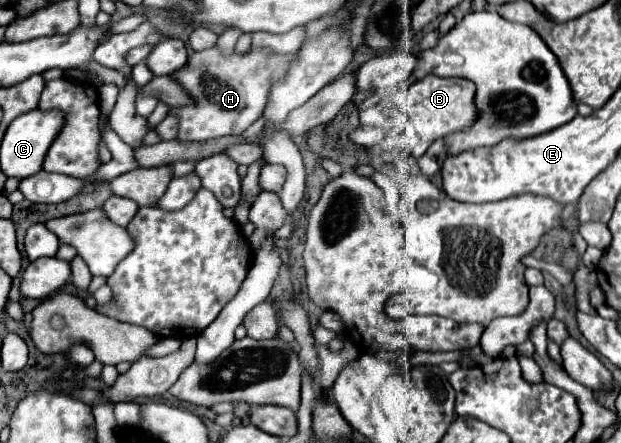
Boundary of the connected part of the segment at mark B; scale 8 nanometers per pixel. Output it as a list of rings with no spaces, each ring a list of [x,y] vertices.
[[[426,75],[418,79],[414,85],[408,89],[400,89],[394,95],[382,95],[380,103],[388,107],[400,109],[404,115],[410,117],[414,129],[424,137],[434,143],[436,139],[442,139],[450,133],[464,131],[472,127],[478,119],[478,109],[476,109],[476,85],[470,79],[462,77],[438,77],[438,75]]]

